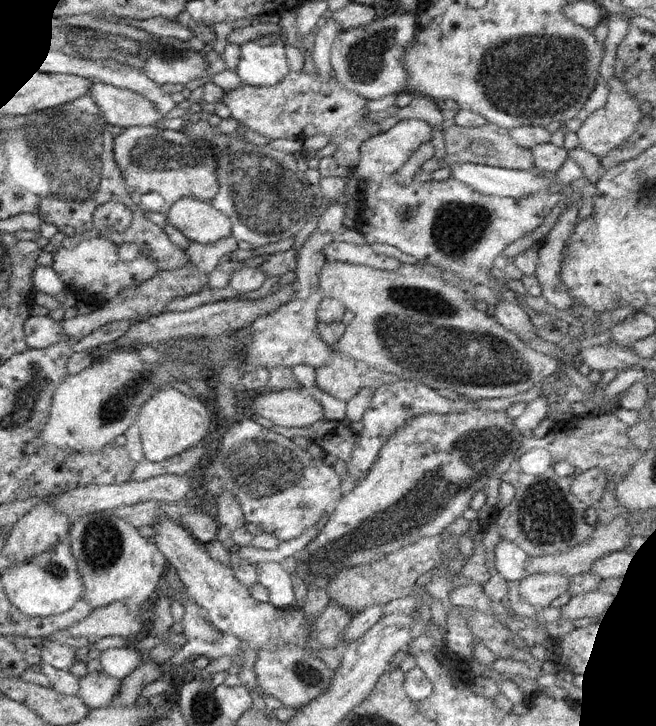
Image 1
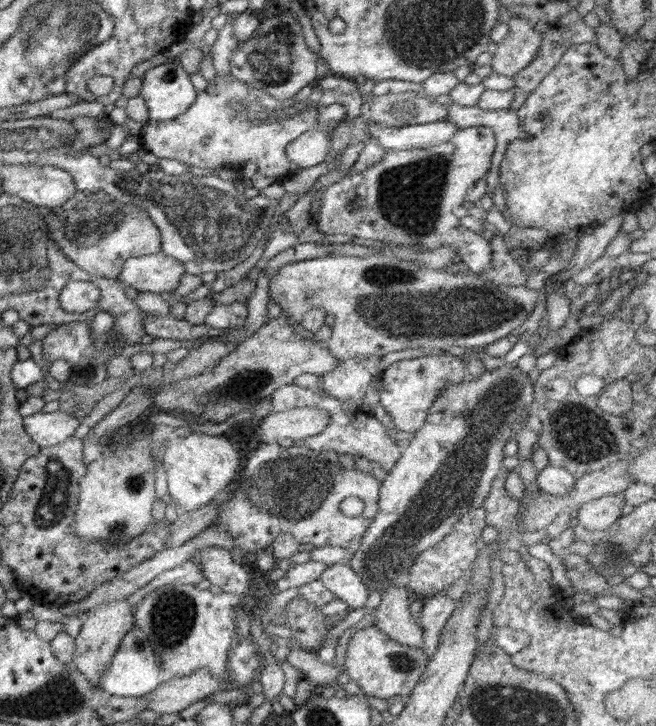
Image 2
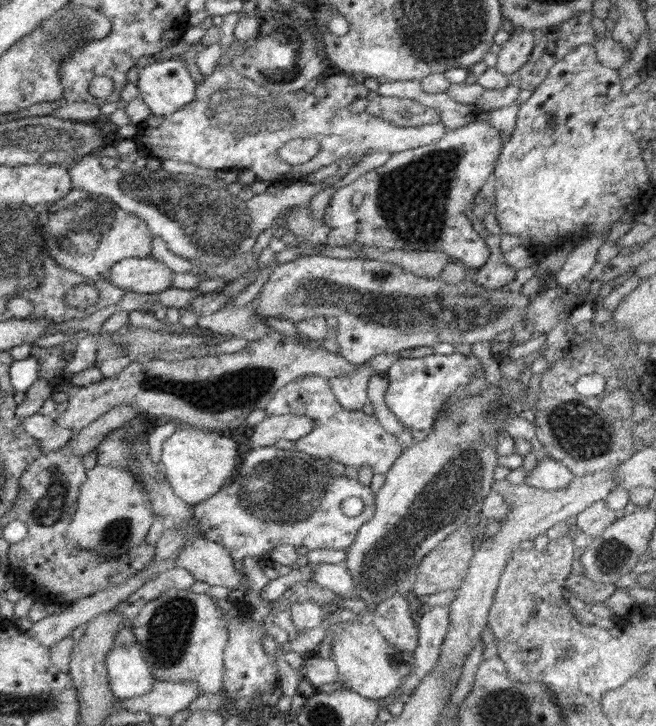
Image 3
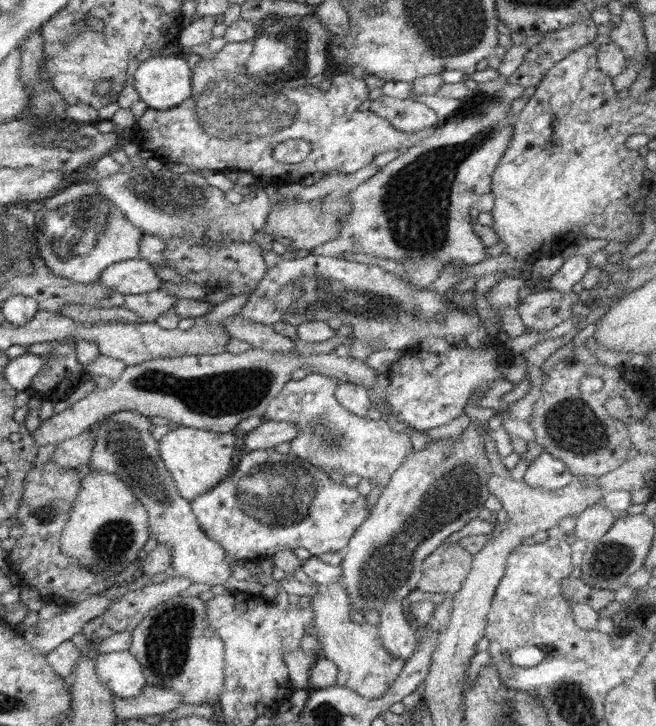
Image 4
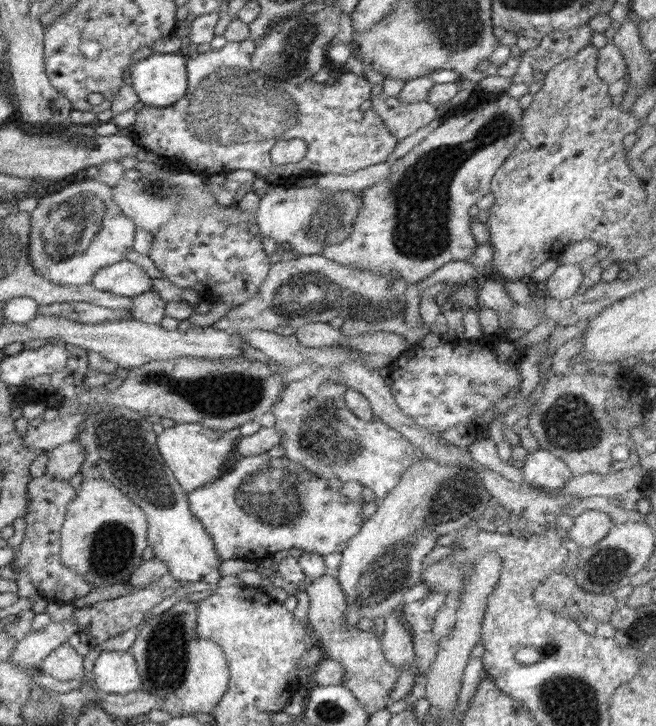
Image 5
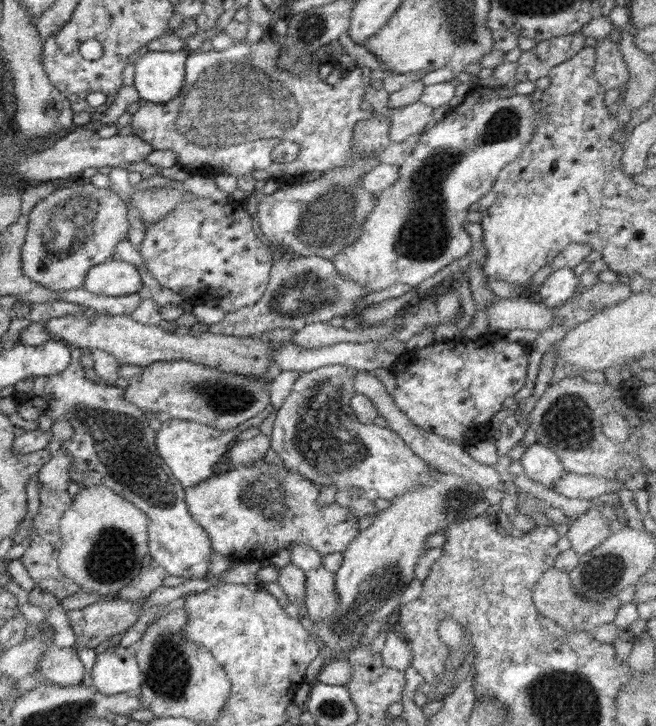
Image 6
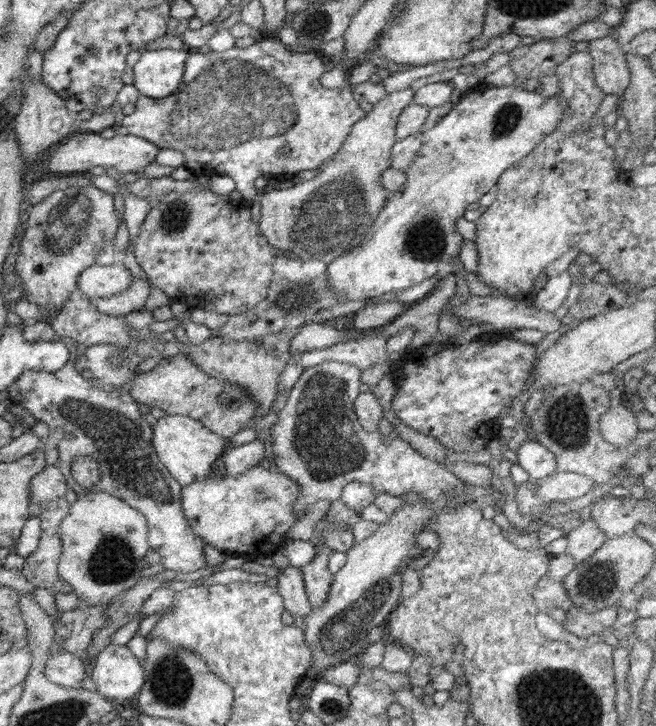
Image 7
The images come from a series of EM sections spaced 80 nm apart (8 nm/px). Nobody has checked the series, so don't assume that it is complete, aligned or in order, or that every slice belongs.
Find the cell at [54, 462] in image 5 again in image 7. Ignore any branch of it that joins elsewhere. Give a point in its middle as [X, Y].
[49, 485]

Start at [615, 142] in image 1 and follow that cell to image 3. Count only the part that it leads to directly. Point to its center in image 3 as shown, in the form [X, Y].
[514, 55]

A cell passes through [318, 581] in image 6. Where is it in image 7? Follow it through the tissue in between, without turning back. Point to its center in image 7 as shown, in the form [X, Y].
[318, 581]

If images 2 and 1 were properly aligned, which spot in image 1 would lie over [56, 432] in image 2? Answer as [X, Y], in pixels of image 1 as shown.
[48, 340]

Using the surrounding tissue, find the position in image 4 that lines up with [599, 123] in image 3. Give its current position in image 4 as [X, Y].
[599, 123]

